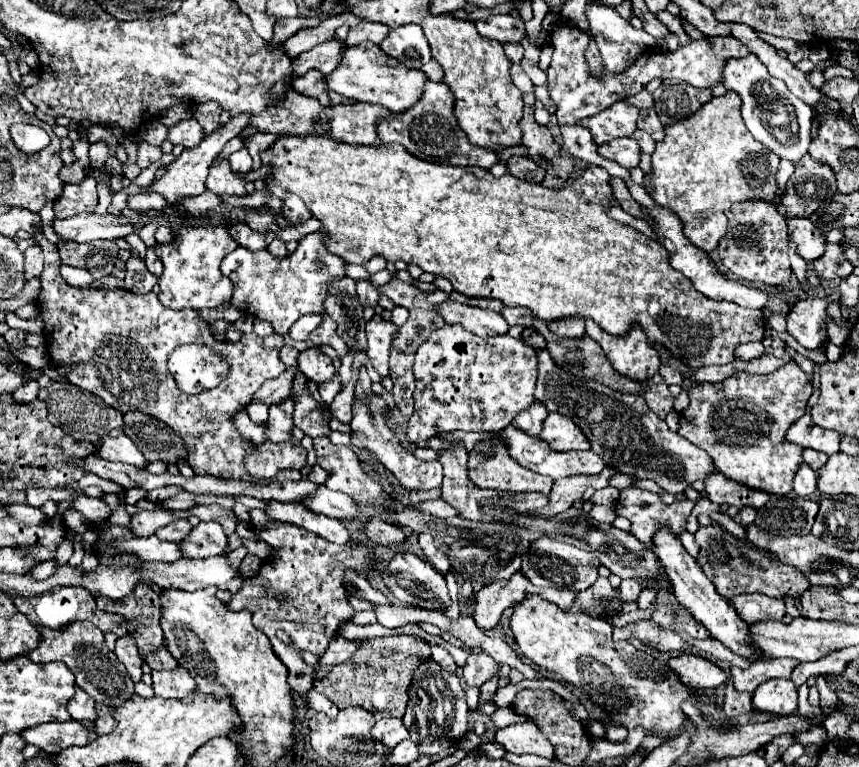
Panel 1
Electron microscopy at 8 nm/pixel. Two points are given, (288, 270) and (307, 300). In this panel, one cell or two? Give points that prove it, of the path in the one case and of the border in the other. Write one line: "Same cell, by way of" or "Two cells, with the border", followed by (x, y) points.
Same cell, by way of (293, 289)

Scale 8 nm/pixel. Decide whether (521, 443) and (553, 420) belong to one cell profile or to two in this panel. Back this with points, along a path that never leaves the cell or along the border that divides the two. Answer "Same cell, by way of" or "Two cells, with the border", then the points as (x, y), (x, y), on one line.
Two cells, with the border (539, 437), (542, 440), (545, 440), (552, 450), (558, 452), (586, 451), (591, 449)

